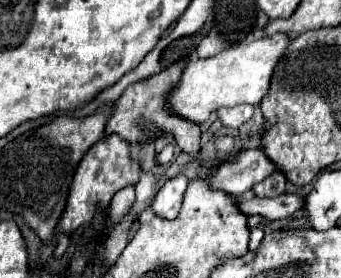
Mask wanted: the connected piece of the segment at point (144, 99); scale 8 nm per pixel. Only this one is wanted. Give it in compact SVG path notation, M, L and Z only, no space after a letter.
M190 56L172 64L170 68L142 80L142 82L134 82L126 88L126 92L120 96L120 100L114 104L114 112L106 124L106 134L120 134L126 142L130 144L142 144L146 142L146 132L140 128L140 122L150 122L150 124L156 124L156 128L162 132L162 134L170 134L174 136L176 144L188 152L188 154L196 154L200 150L200 126L192 120L186 120L174 112L168 110L168 104L166 104L166 98L170 96L170 92L176 88L186 64L188 64Z

